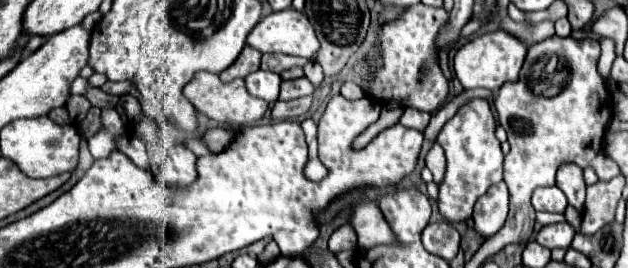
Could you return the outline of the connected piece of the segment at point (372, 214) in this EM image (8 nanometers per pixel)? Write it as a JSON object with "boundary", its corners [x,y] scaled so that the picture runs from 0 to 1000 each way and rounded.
{"boundary":[[[596,754],[570,761],[557,806],[557,836],[570,873],[570,933],[589,933],[602,910],[624,903],[624,858]]]}

